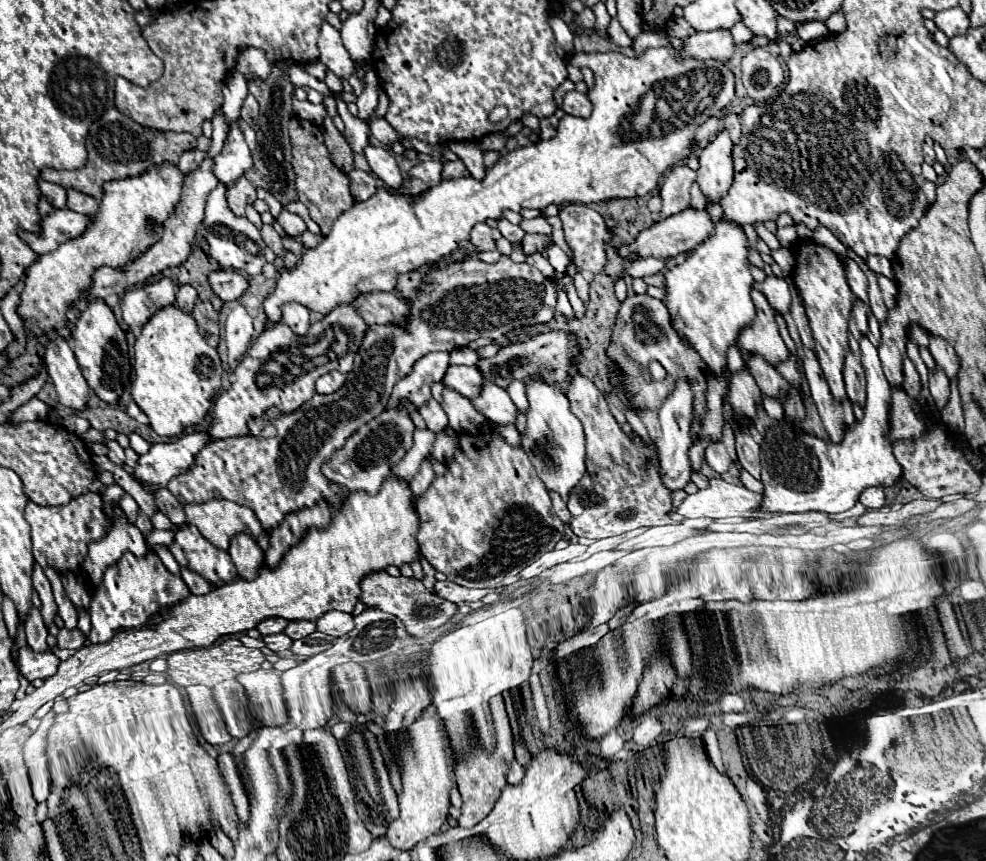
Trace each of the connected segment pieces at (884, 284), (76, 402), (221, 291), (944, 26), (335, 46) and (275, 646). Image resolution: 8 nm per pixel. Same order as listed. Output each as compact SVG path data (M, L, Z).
M878 276L878 284L880 284L880 290L882 290L882 298L884 298L884 304L888 310L892 310L897 303L898 289L895 282L888 280L886 276Z
M66 338L50 340L46 344L44 362L54 382L60 404L74 408L74 410L82 410L88 402L90 386L80 372L76 354L70 348L70 342Z
M216 270L208 276L210 288L212 292L222 300L222 302L230 302L236 300L244 294L244 290L248 288L248 282L244 276L240 276L238 272L226 272L226 270Z
M960 6L942 10L942 12L936 12L934 22L936 22L938 30L942 30L948 38L958 36L958 34L964 34L964 32L970 28L968 16L964 14L964 10L962 10Z
M324 22L322 28L320 28L318 48L320 48L320 60L336 76L348 78L350 74L354 74L352 60L348 58L348 52L344 50L344 44L340 40L340 32L332 24L328 24L328 22Z
M284 632L280 634L270 634L270 636L264 636L262 638L266 642L266 646L272 650L272 652L282 652L282 650L288 650L292 646L292 638L288 638Z

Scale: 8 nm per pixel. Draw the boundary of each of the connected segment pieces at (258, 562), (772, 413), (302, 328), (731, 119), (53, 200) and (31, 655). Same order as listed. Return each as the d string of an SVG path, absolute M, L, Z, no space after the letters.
M236 534L230 540L228 554L230 554L240 578L244 578L244 580L256 578L256 574L260 572L260 566L262 566L264 552L260 550L260 546L256 544L254 538L250 538L246 534Z
M764 398L764 400L762 400L762 406L764 406L764 410L768 412L770 418L776 418L776 420L782 420L782 418L784 418L784 408L782 408L782 404L780 404L778 400Z
M288 302L282 306L282 322L292 328L296 334L306 334L310 320L308 320L308 308L300 306L298 302Z
M726 114L724 116L724 126L726 126L726 130L730 132L730 138L734 140L734 142L738 142L738 138L740 138L740 122L738 122L738 114Z
M38 180L38 190L40 190L42 198L46 198L50 202L52 208L64 208L66 206L66 190L62 186Z
M28 646L20 648L18 652L18 668L28 680L50 678L52 674L56 674L58 664L60 658L54 652L34 652Z

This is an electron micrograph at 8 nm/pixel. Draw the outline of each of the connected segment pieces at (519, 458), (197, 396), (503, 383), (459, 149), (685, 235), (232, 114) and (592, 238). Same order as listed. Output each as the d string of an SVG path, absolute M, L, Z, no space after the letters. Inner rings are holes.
M494 430L490 434L464 434L464 436L458 436L458 444L456 444L456 452L454 452L454 458L452 462L448 462L448 472L442 476L442 478L434 478L434 482L430 484L430 488L426 490L426 494L422 494L418 498L418 520L420 520L420 532L418 532L418 546L420 546L420 554L438 570L438 572L444 572L446 578L450 582L456 582L460 586L466 586L466 588L490 588L490 590L496 590L496 588L506 588L506 586L514 586L518 582L518 572L532 564L536 558L540 558L544 552L550 552L556 542L562 538L564 534L564 528L566 524L554 514L552 510L552 504L550 504L550 496L548 496L548 490L546 486L542 484L542 480L536 476L536 470L532 466L532 462L528 462L528 456L524 454L524 450L520 446L510 446L504 436Z
M176 306L160 308L144 326L134 344L134 384L132 398L150 418L150 426L160 436L180 436L186 428L204 420L220 390L222 362L202 334L196 320Z
M552 330L548 334L538 334L530 338L528 342L516 342L510 346L504 346L498 350L492 358L480 358L476 368L484 376L484 382L496 384L500 388L508 388L512 380L526 380L526 378L544 378L546 382L562 382L568 376L568 368L572 366L572 360L576 356L574 338L566 332Z
M446 142L450 146L450 150L462 158L462 162L466 164L468 172L472 172L474 178L482 180L484 178L484 172L486 172L486 166L484 166L484 160L482 160L482 150L478 144L466 144L466 142Z
M688 206L680 214L664 218L664 220L656 222L654 226L650 226L648 230L642 230L632 246L620 248L620 256L630 258L632 254L636 254L640 258L648 258L648 256L652 256L652 258L668 258L668 256L686 254L686 252L692 252L698 244L706 242L714 234L714 226L716 226L716 220L710 218L710 212L706 208L696 210L696 208Z
M234 70L224 84L224 104L220 108L228 126L240 116L240 106L244 104L246 96L248 96L248 82L240 72Z
M574 202L572 204L566 204L560 210L558 216L560 216L562 226L564 226L566 244L572 250L572 262L578 268L592 270L592 274L602 272L606 268L606 264L608 264L608 258L606 258L606 242L614 236L612 228L606 224L606 220L596 210L584 206L584 204L574 204Z

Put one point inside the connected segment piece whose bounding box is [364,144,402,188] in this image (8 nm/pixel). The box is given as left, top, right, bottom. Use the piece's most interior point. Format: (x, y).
(382, 163)

